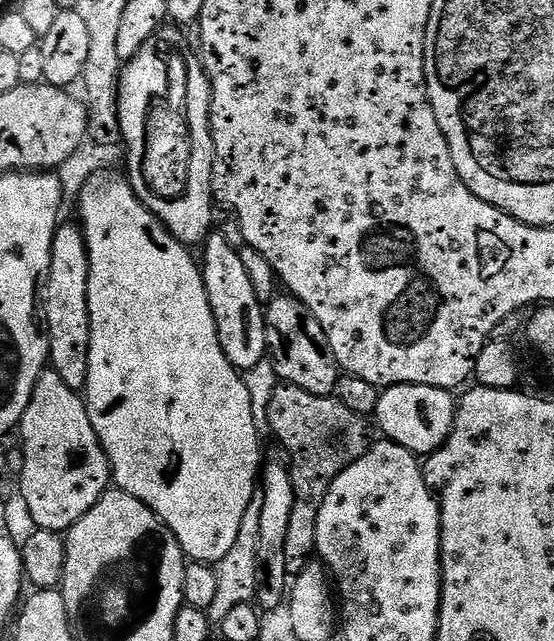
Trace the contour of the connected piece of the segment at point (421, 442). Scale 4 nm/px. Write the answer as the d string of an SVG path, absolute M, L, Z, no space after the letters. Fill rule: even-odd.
M395 384L383 389L377 398L374 424L381 428L383 439L393 440L417 458L427 458L444 445L452 433L457 397L449 389L417 384Z

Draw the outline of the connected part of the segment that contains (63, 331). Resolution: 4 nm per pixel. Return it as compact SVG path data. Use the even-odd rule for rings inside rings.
M61 223L54 234L48 283L43 289L42 307L46 331L50 342L50 368L66 382L66 386L80 390L88 383L88 359L90 358L90 302L88 279L90 258L88 240L79 223Z

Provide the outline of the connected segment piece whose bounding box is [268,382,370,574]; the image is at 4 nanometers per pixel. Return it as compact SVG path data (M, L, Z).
M277 383L268 400L268 424L277 436L292 469L296 509L290 534L286 534L286 566L289 573L299 574L316 556L316 519L318 510L338 474L346 470L370 447L369 421L355 413L335 395L315 396L293 384Z

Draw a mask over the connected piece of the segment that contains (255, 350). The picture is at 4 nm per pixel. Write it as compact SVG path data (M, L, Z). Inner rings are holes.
M209 235L208 239L202 245L204 251L204 260L202 256L202 271L204 273L204 289L210 302L210 310L214 314L214 322L218 330L218 338L226 358L233 364L237 370L244 368L256 368L260 363L265 363L268 356L268 339L266 338L266 322L264 314L265 305L260 303L258 294L254 294L254 282L250 282L250 274L246 266L242 266L240 257L240 248L232 245L224 236Z

